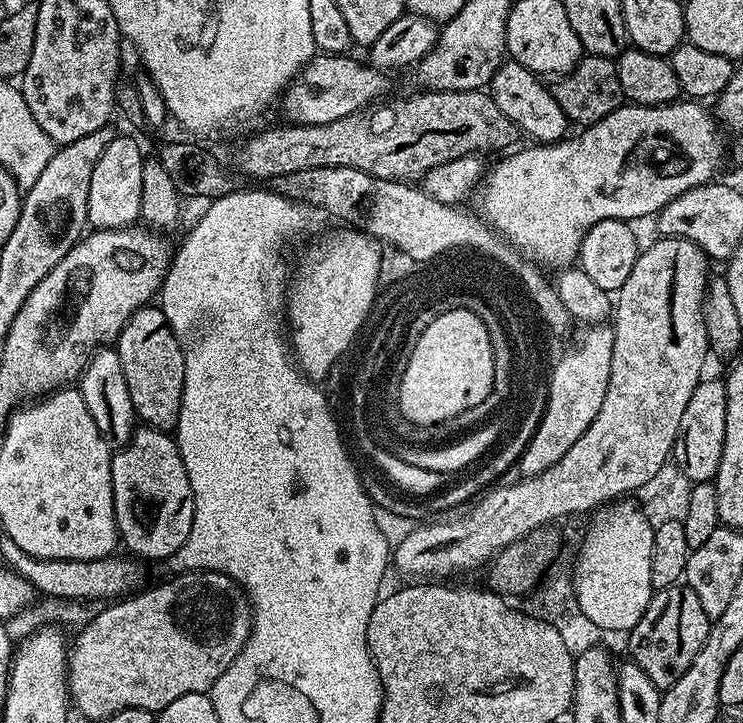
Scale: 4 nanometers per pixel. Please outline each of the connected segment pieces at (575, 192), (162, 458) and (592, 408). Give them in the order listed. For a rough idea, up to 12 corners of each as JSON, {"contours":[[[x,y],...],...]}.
{"contours":[[[625,102],[487,169],[483,219],[563,269],[726,156],[703,103]],[[140,426],[112,458],[119,539],[167,561],[194,490],[175,435]],[[575,333],[519,475],[558,462],[602,410],[614,334]]]}

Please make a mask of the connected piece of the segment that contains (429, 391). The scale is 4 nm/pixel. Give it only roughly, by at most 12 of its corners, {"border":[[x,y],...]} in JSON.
{"border":[[462,308],[426,326],[399,415],[440,424],[490,394],[490,334]]}

